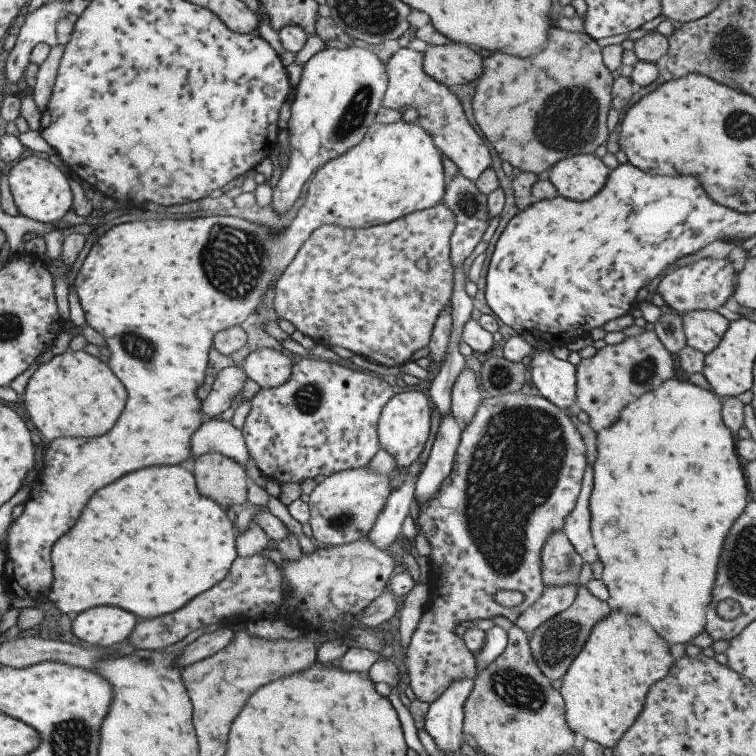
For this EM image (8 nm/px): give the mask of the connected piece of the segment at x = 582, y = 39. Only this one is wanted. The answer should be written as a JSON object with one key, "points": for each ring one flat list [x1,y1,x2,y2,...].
{"points":[[549,27,547,42,535,56,517,58,504,52,492,52,483,59,483,72,474,85,472,113,481,134,502,161,506,160,520,171,537,175,561,159,593,155,597,146,605,144,608,136,605,120,614,79,603,64,601,49,585,33]]}

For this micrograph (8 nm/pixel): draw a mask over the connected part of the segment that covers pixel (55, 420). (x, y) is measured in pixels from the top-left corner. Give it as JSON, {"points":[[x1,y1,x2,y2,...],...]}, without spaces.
{"points":[[66,349,39,364,22,396,30,425,43,438,52,441,56,438,95,438,109,432,123,410,126,390,98,357,90,356,82,349]]}

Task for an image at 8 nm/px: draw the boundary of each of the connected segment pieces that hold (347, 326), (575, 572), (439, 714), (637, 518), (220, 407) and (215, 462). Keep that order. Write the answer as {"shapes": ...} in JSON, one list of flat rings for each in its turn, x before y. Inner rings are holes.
{"shapes":[[[440,202,391,222,362,229,319,226,303,241,275,282,272,303,278,320,290,322,316,344,341,346,357,358,401,367,413,352,428,345,439,312,450,304,454,272,449,260,449,240,453,228,453,213]],[[563,531,549,534,541,548,540,560,542,588,579,585,577,580,584,562,573,550]],[[471,678,453,680,437,700,428,704,424,714,424,730,439,752,453,754,459,750,462,737,463,702,473,688]],[[674,377,661,382,657,388,641,394,637,400,623,406,619,412,619,422,615,422,615,426,603,428,601,432,595,434,597,447,595,458,597,460,594,460,595,464,592,464,593,492,589,498,589,510,591,510,589,530,597,560,601,562,602,566,601,580,609,593,606,602,610,609,645,620,645,624,648,624,651,630,669,646,672,644,687,645,695,636,704,631,705,606,709,604,709,590,711,590,713,578,715,578,715,570,719,566,723,538,727,536,727,528,737,518,737,514,743,512,749,499,748,487,743,480,744,474,741,472,743,465,735,452,736,438,723,426,720,415,721,408,721,400,712,394,711,390,702,389,689,380,681,381]],[[229,366,220,370,212,383,211,390,201,401,204,420,211,416,219,416,230,406,231,400,241,392,247,379,245,372,237,366]],[[206,452,194,458,193,480,197,487,197,492,211,502,215,502,224,511,229,508,237,510,247,503,246,490,249,479,245,475,244,467,237,462,217,454,217,452]]]}

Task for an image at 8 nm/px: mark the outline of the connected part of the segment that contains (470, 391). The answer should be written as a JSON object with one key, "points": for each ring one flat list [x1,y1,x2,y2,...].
{"points":[[469,367,459,370,451,388,450,414,462,426,469,424,475,416,475,410,481,402,481,396,475,383,475,376]]}

